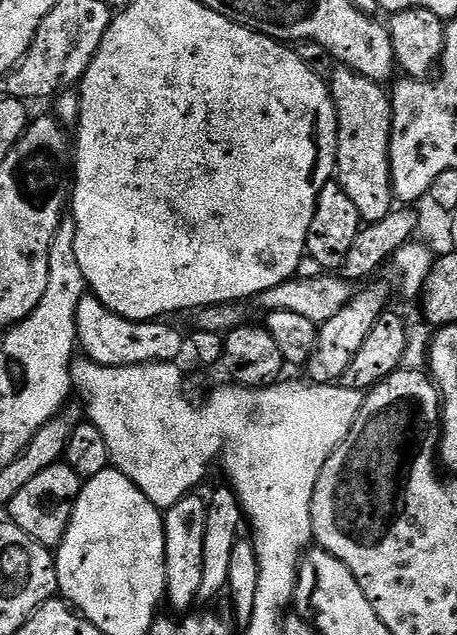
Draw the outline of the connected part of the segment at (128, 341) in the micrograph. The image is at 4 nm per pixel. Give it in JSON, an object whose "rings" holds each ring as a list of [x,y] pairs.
{"rings":[[[90,292],[78,304],[75,313],[76,340],[81,353],[104,367],[128,367],[150,362],[173,362],[186,350],[186,340],[172,326],[162,320],[136,322],[110,312]]]}

